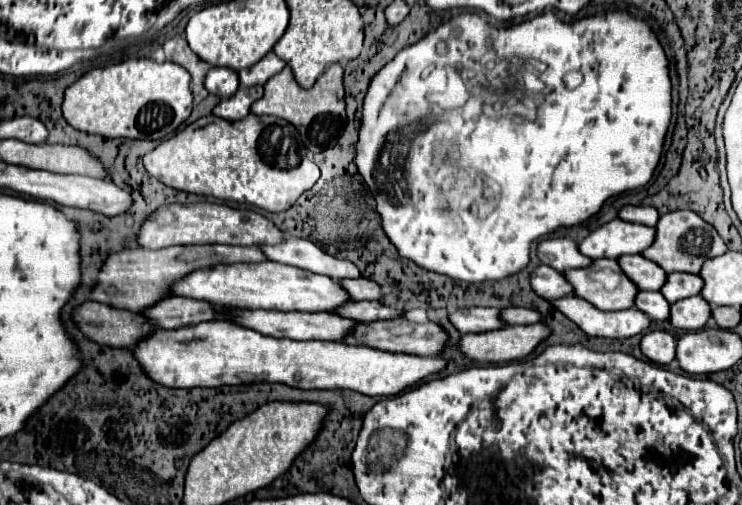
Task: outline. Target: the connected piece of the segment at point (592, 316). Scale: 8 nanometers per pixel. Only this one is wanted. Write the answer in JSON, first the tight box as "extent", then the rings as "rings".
{"extent":[549,295,651,339],"rings":[[[567,295],[549,301],[557,311],[569,317],[581,331],[589,337],[609,337],[621,339],[645,333],[651,319],[645,317],[639,309],[623,309],[623,311],[599,311],[597,307],[589,305],[587,301]]]}

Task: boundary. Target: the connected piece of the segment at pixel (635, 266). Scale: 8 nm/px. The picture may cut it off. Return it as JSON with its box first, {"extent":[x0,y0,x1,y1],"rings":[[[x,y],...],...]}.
{"extent":[617,255,665,291],"rings":[[[625,255],[619,257],[617,263],[641,291],[659,291],[665,283],[665,271],[641,255]]]}

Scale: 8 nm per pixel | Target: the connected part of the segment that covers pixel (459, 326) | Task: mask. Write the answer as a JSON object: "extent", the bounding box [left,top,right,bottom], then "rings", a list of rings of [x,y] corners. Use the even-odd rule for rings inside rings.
{"extent":[449,307,505,333],"rings":[[[491,307],[457,309],[449,313],[449,321],[459,333],[485,333],[505,325],[499,317],[499,309],[491,309]]]}

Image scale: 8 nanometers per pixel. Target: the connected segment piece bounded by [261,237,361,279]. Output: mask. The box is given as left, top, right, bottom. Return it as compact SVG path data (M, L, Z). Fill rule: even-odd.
M285 237L277 245L261 245L261 251L265 253L265 257L269 261L307 269L307 271L313 271L319 275L327 275L331 279L361 277L361 273L357 273L357 267L351 261L331 257L307 239Z

